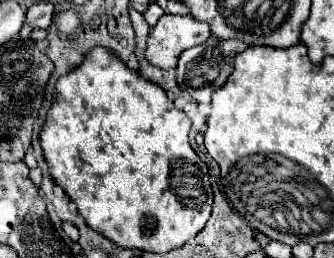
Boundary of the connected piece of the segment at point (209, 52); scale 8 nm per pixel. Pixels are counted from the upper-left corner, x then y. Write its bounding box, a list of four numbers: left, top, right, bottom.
[177,36,247,104]

